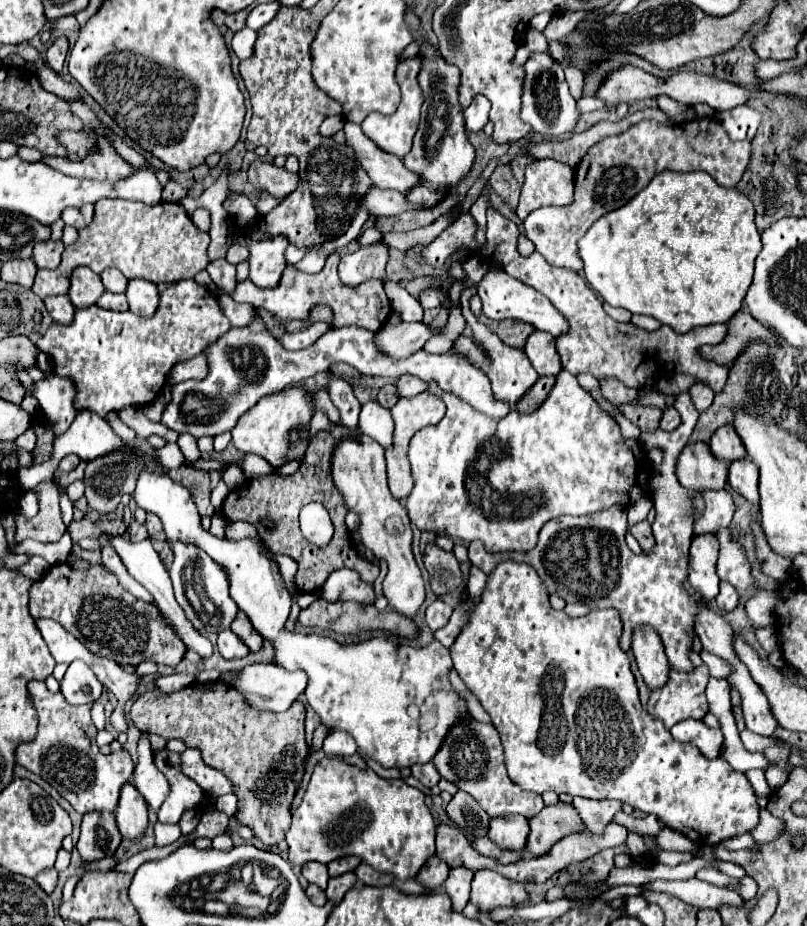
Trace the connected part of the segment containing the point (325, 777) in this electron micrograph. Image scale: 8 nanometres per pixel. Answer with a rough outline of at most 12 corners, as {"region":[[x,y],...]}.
{"region":[[336,757],[312,773],[288,861],[356,855],[414,879],[424,793]]}

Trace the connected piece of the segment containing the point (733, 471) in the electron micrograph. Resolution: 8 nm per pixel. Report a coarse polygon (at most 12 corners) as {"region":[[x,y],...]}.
{"region":[[748,457],[732,461],[728,483],[758,505],[758,469]]}

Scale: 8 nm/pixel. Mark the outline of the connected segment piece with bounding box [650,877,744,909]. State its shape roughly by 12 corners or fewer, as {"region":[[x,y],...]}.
{"region":[[696,877],[654,881],[650,887],[672,893],[696,909],[744,905],[734,889]]}

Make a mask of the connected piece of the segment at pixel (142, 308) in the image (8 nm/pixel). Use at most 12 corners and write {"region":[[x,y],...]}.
{"region":[[130,279],[126,297],[130,311],[152,317],[158,289],[150,281]]}

